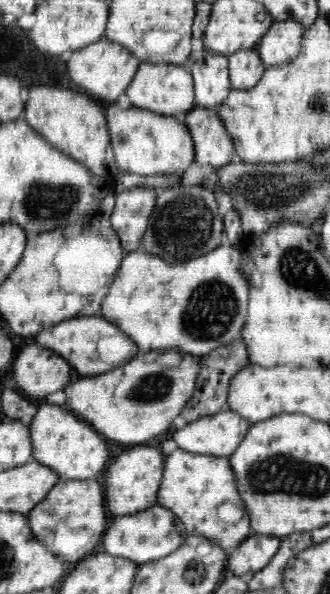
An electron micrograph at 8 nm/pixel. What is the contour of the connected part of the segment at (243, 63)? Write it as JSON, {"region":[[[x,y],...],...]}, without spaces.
{"region":[[[256,48],[235,51],[227,58],[229,80],[233,90],[247,90],[254,87],[265,72],[266,65]]]}

